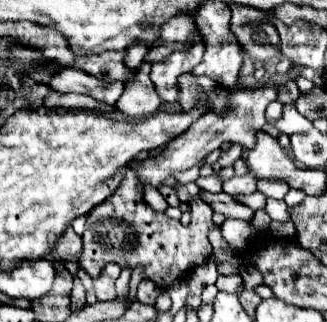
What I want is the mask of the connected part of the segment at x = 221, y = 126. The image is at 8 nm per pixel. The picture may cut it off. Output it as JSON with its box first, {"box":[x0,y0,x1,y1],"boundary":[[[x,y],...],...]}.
{"box":[128,86,276,192],"boundary":[[[258,86],[258,88],[246,88],[246,90],[236,90],[230,92],[230,110],[224,116],[218,116],[214,112],[206,112],[202,114],[184,134],[180,134],[178,138],[170,140],[168,146],[162,150],[162,154],[158,154],[156,158],[148,158],[144,162],[132,162],[128,168],[134,170],[136,178],[138,178],[138,188],[140,192],[144,192],[146,186],[158,188],[166,182],[166,178],[180,174],[188,168],[192,168],[194,164],[198,164],[202,158],[206,158],[210,152],[218,150],[222,142],[236,142],[242,144],[244,148],[252,148],[254,144],[254,134],[258,130],[264,128],[266,120],[264,120],[264,110],[268,106],[268,102],[276,100],[276,86]]]}

